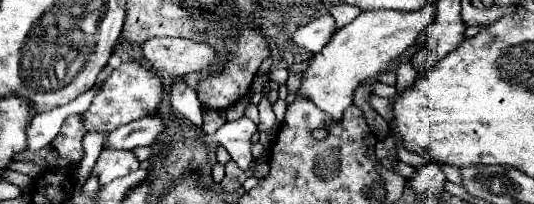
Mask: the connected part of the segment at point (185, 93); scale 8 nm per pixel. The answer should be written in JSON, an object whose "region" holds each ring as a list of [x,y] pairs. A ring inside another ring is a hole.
{"region":[[[176,81],[174,87],[172,87],[172,107],[184,115],[186,119],[190,119],[194,125],[202,125],[202,111],[200,111],[200,99],[198,99],[198,93],[182,83],[182,81]]]}

